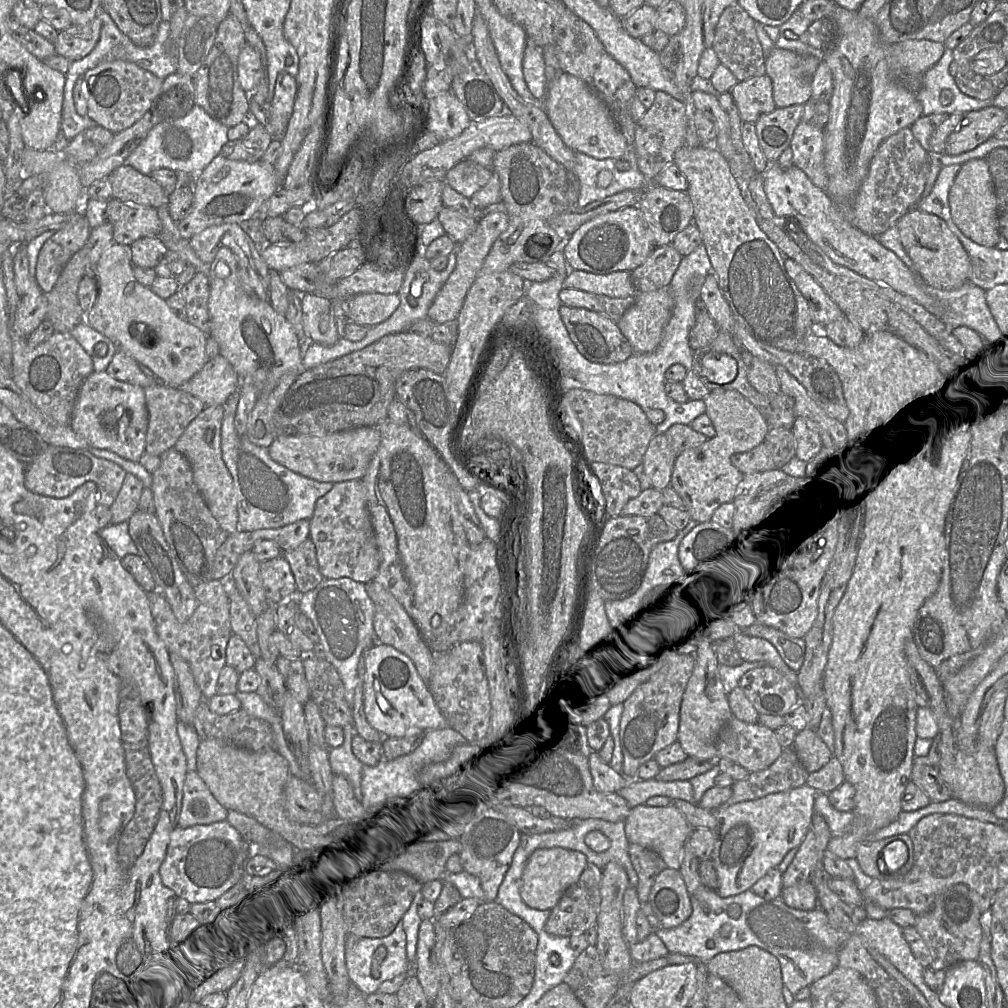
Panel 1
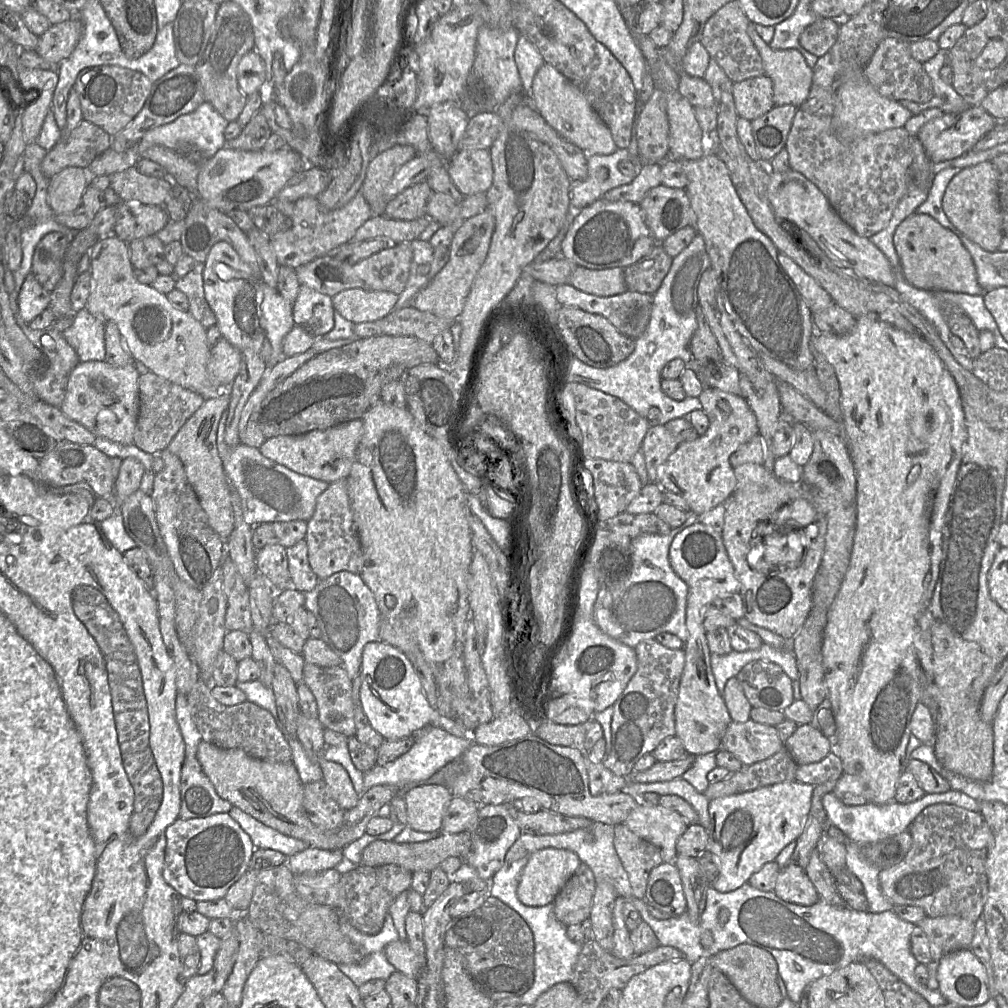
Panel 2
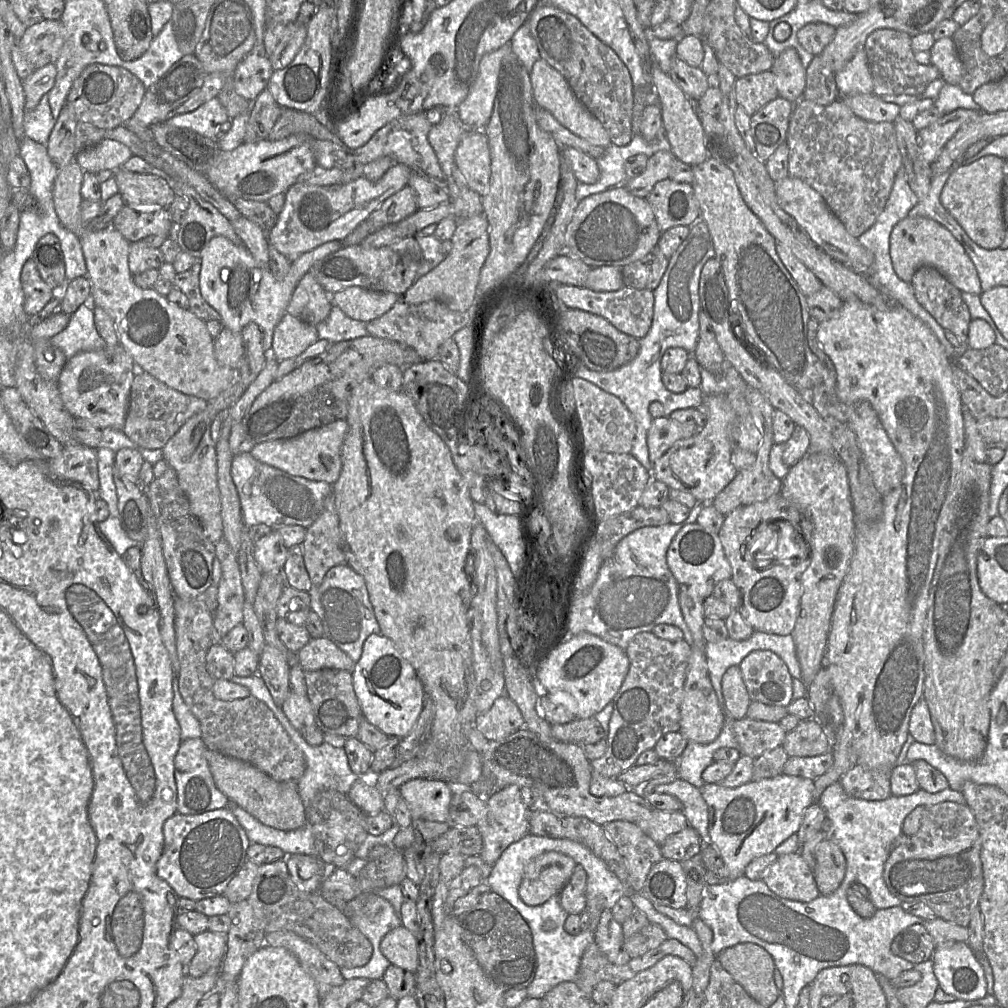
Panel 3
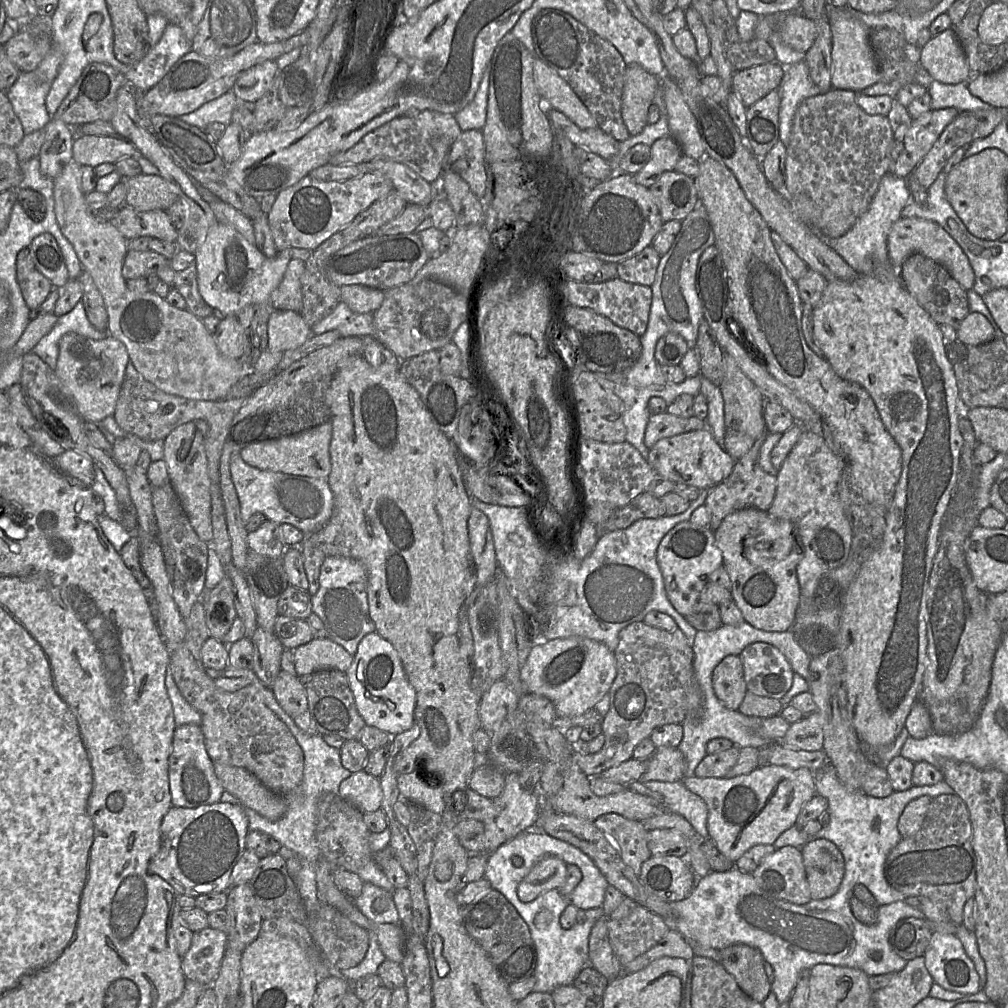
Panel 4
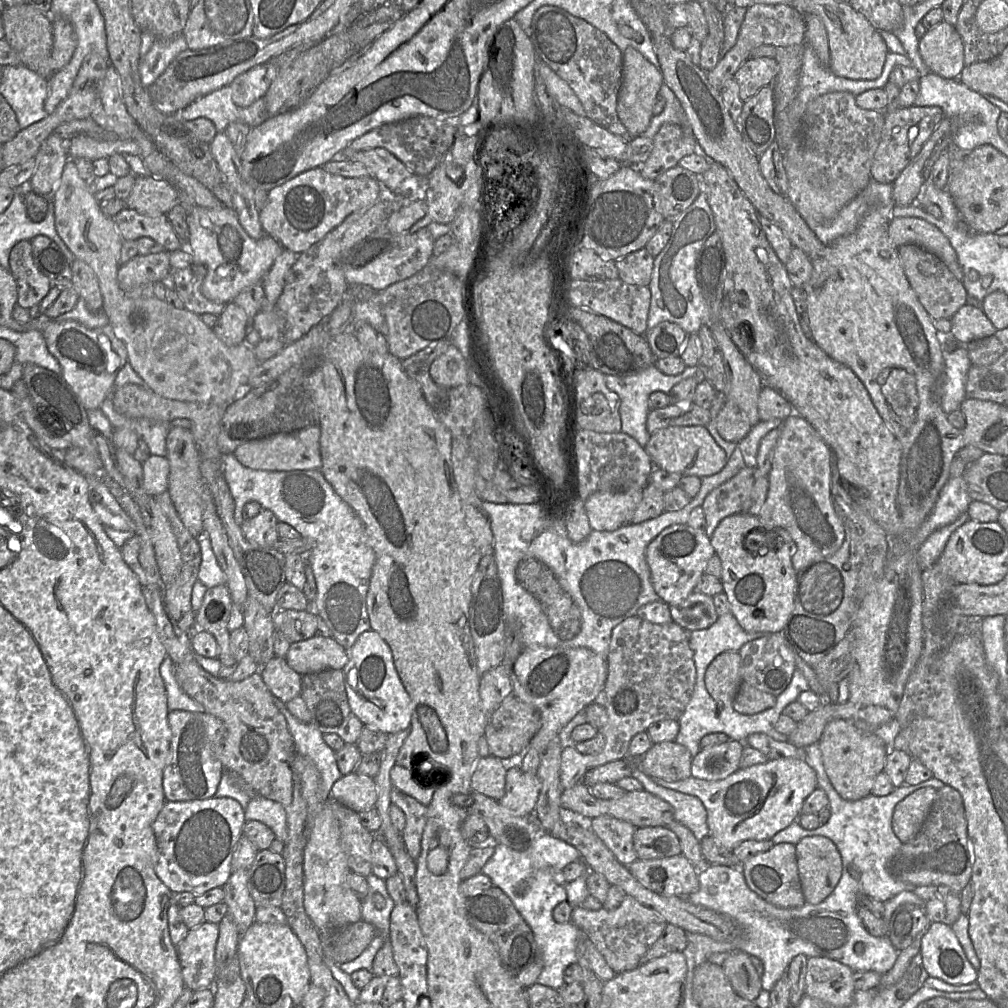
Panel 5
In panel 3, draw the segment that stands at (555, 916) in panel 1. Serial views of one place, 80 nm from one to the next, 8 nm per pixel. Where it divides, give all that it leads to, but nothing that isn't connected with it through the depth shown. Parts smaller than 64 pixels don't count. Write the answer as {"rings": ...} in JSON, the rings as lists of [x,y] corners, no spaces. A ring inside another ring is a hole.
{"rings":[[[577,864],[573,873],[559,892],[559,902],[567,914],[580,915],[586,909],[587,873]]]}

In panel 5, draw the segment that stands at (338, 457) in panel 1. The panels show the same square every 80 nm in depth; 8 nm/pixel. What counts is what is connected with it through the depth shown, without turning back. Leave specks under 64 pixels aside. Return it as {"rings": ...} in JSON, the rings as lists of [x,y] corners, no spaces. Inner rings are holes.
{"rings":[[[312,425],[288,433],[251,440],[238,446],[233,455],[245,467],[266,471],[320,470],[322,458],[320,451],[321,429]]]}

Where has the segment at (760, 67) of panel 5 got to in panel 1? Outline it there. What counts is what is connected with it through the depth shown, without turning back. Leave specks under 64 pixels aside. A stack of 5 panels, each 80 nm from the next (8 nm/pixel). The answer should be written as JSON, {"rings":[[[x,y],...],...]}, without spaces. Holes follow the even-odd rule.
{"rings":[[[766,74],[738,82],[730,93],[743,123],[754,124],[761,115],[776,109],[773,83]]]}

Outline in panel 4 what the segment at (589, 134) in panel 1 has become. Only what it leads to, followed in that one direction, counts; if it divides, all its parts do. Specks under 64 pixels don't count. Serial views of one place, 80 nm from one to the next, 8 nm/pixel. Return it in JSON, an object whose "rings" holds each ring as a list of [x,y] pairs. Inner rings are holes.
{"rings":[[[538,58],[533,64],[533,80],[547,108],[563,113],[580,129],[598,127],[597,122],[570,85],[554,69]]]}

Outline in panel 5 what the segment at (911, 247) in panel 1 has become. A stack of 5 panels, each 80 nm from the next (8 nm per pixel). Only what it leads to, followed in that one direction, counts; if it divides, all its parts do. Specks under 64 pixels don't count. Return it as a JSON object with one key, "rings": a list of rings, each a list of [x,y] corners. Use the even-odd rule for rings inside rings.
{"rings":[[[915,217],[891,218],[888,235],[896,248],[905,244],[916,244],[934,254],[948,267],[956,279],[963,280],[963,270],[955,250],[947,237],[934,225]]]}

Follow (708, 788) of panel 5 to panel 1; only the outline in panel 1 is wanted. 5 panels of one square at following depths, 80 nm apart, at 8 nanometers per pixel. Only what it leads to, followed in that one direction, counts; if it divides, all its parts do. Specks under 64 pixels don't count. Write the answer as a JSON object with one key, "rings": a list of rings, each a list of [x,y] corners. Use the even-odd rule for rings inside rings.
{"rings":[[[808,785],[798,788],[769,794],[757,800],[739,802],[733,805],[726,803],[714,811],[718,818],[718,830],[712,852],[712,861],[718,875],[717,894],[727,898],[751,890],[752,886],[762,878],[770,869],[777,868],[784,856],[794,848],[798,848],[808,830],[811,828],[812,816],[817,791]]]}

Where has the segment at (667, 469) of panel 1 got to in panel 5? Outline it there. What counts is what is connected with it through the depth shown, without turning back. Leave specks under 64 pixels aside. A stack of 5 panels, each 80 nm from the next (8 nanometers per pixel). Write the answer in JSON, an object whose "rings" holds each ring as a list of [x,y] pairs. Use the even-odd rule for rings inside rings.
{"rings":[[[694,403],[670,404],[664,408],[651,409],[646,427],[651,435],[659,429],[671,426],[706,426],[710,422],[709,409]]]}

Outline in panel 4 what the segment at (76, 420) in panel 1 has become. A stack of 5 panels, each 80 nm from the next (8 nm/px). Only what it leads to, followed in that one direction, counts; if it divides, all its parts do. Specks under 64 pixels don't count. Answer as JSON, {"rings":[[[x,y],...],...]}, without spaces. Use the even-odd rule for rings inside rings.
{"rings":[[[67,333],[59,342],[55,373],[74,397],[82,418],[90,423],[99,424],[106,417],[114,416],[129,362],[124,344],[109,334],[104,339],[94,340],[76,333]]]}

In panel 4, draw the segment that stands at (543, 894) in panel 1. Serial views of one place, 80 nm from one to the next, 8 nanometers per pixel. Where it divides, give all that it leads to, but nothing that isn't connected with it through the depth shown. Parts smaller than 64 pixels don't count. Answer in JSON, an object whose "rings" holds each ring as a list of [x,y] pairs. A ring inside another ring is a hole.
{"rings":[[[549,856],[537,862],[521,880],[517,888],[519,899],[528,903],[553,889],[561,889],[565,883],[567,864],[558,857]]]}

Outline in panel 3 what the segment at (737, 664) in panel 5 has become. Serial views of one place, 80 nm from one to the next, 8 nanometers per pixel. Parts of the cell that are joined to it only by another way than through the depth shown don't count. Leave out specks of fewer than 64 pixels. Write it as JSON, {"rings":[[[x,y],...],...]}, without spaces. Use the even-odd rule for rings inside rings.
{"rings":[[[739,666],[729,667],[722,677],[725,714],[733,720],[746,717],[751,702]]]}

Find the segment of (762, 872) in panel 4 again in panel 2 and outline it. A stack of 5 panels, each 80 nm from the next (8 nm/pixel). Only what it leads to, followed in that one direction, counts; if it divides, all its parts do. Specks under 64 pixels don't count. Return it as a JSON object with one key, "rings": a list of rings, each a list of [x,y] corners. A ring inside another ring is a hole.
{"rings":[[[794,864],[780,868],[773,892],[780,899],[801,906],[811,906],[820,900],[805,869]]]}

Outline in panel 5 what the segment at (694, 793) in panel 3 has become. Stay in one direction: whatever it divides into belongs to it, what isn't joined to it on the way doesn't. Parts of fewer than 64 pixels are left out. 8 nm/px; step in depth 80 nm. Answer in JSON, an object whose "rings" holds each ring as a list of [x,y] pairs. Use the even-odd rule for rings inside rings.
{"rings":[[[635,763],[631,777],[638,780],[646,791],[669,803],[673,808],[674,820],[689,828],[697,840],[708,836],[707,811],[699,798],[656,784],[640,768],[636,768]]]}

